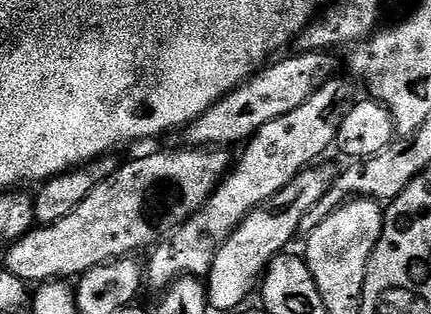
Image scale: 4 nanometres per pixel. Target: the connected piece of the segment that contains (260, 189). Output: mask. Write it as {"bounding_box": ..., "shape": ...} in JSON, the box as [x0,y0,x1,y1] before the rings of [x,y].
{"bounding_box":[145,78,354,292],"shape":[[[330,78],[299,109],[291,109],[291,113],[283,113],[283,117],[275,117],[275,121],[267,121],[263,129],[259,129],[240,148],[241,160],[234,162],[229,174],[222,179],[220,185],[211,193],[194,215],[183,225],[174,229],[173,234],[160,240],[148,252],[149,263],[145,267],[148,286],[164,292],[174,279],[183,275],[208,276],[210,265],[217,250],[231,237],[251,212],[263,201],[275,197],[295,179],[300,171],[316,164],[317,159],[328,147],[332,148],[337,141],[337,129],[345,112],[354,102],[354,84],[348,78]]]}

